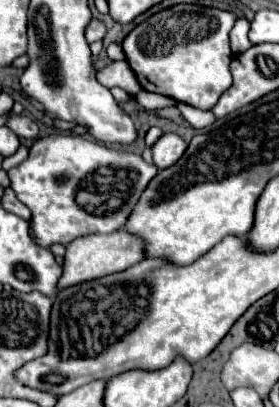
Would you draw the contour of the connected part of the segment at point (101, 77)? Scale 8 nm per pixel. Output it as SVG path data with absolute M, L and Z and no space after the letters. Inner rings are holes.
M125 60L107 64L105 68L101 68L101 70L95 72L95 78L97 78L105 88L117 86L117 88L123 88L123 90L125 90L127 94L131 94L131 96L135 96L135 94L141 90L141 86L139 86L133 70L129 68L129 64L127 64Z

